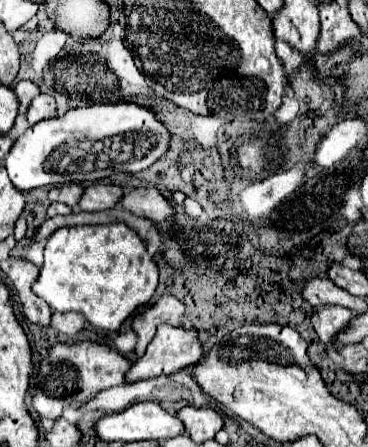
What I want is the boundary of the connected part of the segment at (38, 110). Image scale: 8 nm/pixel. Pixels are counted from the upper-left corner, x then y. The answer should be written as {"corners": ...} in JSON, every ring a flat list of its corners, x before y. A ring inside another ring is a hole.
{"corners":[[45,93,37,95,31,101,29,109,27,109,27,121,29,121,29,125,35,125,39,119,51,117,55,109,57,109,57,105,55,105,55,99,51,95,45,95]]}

